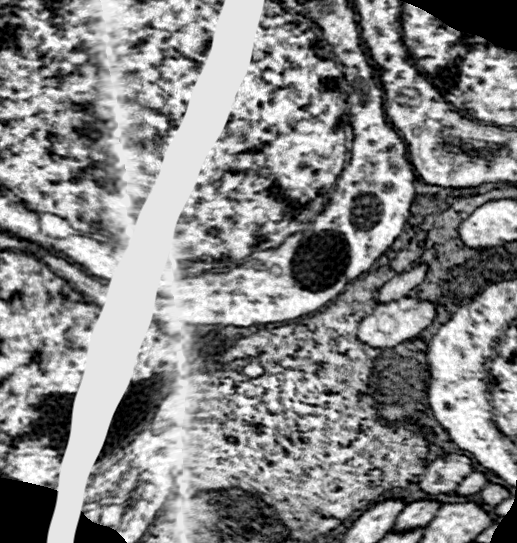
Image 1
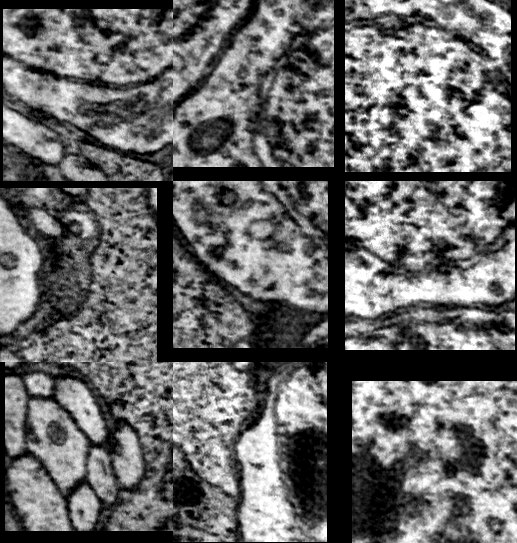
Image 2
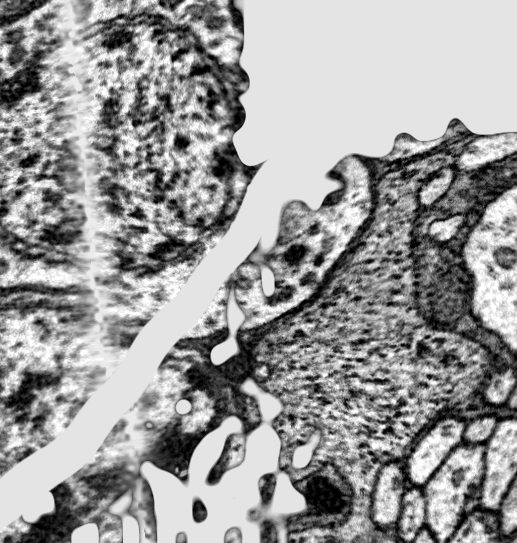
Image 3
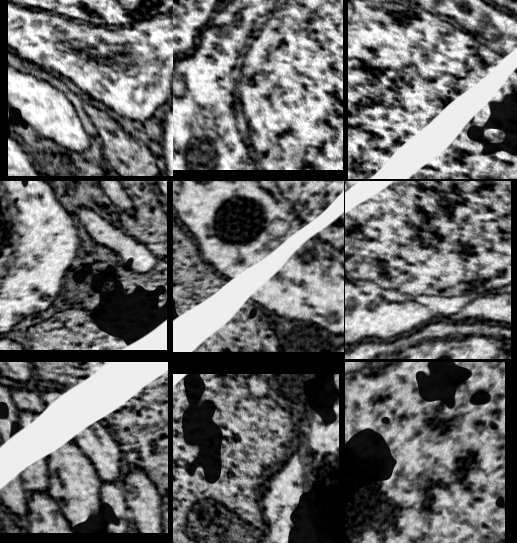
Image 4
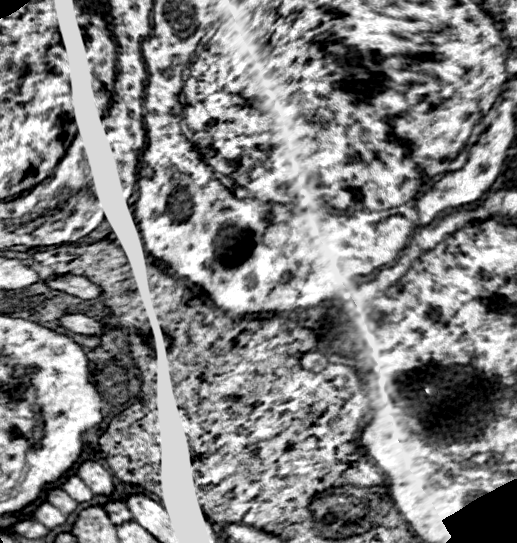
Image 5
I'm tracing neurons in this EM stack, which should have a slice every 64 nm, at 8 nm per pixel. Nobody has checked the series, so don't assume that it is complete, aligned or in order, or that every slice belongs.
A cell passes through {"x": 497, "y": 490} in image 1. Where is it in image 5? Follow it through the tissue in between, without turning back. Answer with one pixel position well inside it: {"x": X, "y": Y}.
{"x": 63, "y": 502}

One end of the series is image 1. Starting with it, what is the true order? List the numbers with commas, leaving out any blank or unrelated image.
1, 4, 5, 3, 2

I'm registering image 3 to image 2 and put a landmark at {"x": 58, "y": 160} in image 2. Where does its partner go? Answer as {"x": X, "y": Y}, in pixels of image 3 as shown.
{"x": 469, "y": 165}

